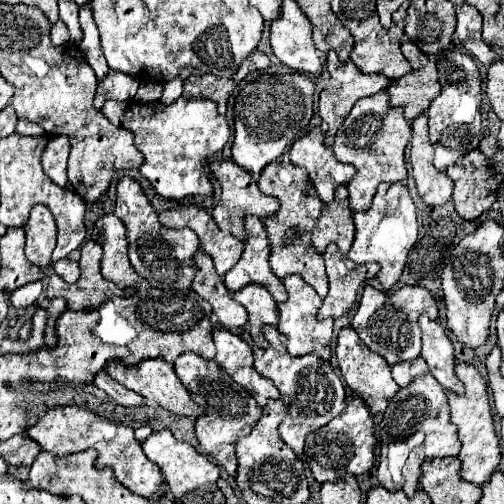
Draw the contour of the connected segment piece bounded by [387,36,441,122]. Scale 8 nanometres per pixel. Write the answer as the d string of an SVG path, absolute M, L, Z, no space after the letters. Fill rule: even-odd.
M405 36L401 40L401 52L407 56L413 70L405 74L403 78L393 80L387 92L389 92L389 104L403 106L405 118L411 122L421 112L427 112L429 104L439 96L441 86L437 80L437 68L423 64L421 50L413 42L409 42Z

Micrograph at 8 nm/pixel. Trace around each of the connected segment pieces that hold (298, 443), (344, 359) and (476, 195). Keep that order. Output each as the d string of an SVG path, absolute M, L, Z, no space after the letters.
M273 324L263 326L263 336L269 342L269 348L263 352L261 358L255 360L255 368L259 374L267 376L279 390L283 404L287 406L287 418L279 426L279 434L287 446L293 448L297 456L303 454L305 436L313 430L325 426L335 416L345 410L345 390L339 376L333 372L331 364L321 360L317 354L307 354L301 358L289 356L285 348L285 336Z
M341 328L339 336L337 336L335 354L337 354L339 368L341 368L341 374L343 374L343 380L347 382L347 386L361 396L361 400L367 404L371 414L383 412L387 408L389 400L393 398L393 394L399 390L395 380L391 378L391 368L385 362L385 358L381 358L379 354L371 352L365 344L361 344L361 340L353 328Z
M479 150L449 166L447 176L455 182L453 204L461 218L475 220L495 202L495 190L501 180L497 180L497 172Z

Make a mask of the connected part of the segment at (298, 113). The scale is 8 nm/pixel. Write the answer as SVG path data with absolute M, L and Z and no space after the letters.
M263 72L259 76L255 76L253 80L245 82L233 104L233 120L235 120L233 122L235 138L233 138L233 146L231 146L233 162L237 162L241 168L245 168L253 178L257 178L269 162L275 162L293 144L293 140L297 140L305 132L305 128L313 116L313 90L315 90L313 80L299 72L291 72L291 74Z

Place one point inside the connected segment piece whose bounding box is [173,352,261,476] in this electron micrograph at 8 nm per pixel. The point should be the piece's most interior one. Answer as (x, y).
(229, 412)

